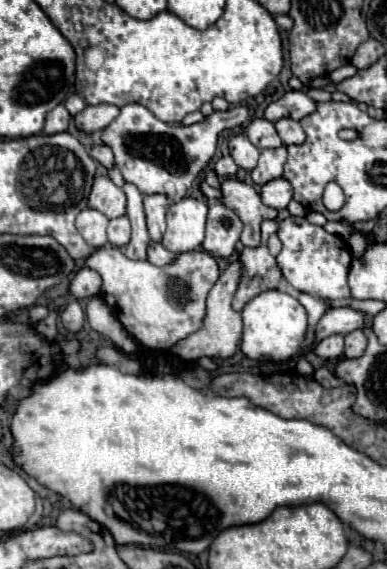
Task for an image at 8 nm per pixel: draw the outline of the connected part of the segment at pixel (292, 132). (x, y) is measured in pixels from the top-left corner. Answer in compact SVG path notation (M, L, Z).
M281 118L281 120L277 120L275 128L279 132L279 138L287 146L291 146L291 144L303 144L305 142L305 132L303 132L301 124L297 120L293 120L293 118Z

